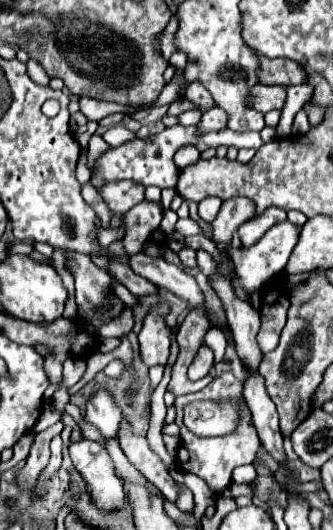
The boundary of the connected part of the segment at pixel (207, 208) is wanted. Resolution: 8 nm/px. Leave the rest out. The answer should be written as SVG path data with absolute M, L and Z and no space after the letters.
M208 197L206 201L200 201L198 213L200 213L200 217L202 217L204 221L212 223L214 217L216 217L216 213L218 213L218 209L220 209L220 205L222 205L222 201L220 201L218 197Z

